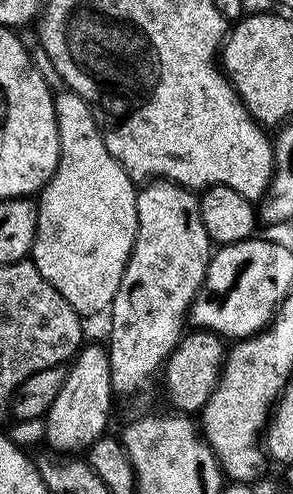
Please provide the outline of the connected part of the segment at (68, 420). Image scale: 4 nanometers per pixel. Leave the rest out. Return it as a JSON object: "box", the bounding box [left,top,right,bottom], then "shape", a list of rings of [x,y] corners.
{"box":[43,343,115,454],"shape":[[[86,343],[81,351],[73,357],[68,365],[65,381],[55,402],[51,402],[49,413],[43,418],[45,424],[45,440],[50,444],[52,451],[57,454],[81,454],[84,453],[93,443],[106,435],[109,424],[109,411],[113,408],[115,393],[109,372],[109,354],[104,347],[97,344]]]}

